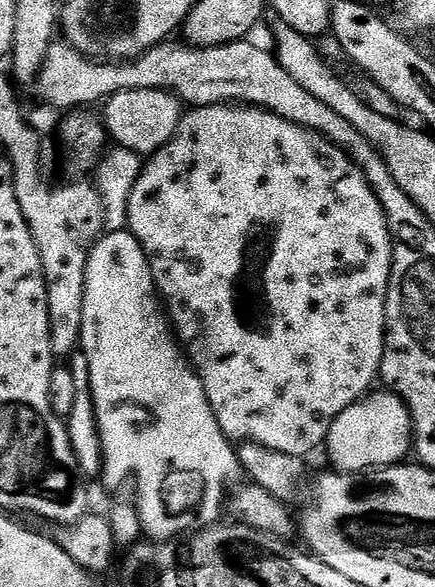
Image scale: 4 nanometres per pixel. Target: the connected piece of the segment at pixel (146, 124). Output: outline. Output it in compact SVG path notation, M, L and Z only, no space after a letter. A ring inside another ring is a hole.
M124 89L121 93L114 93L106 102L105 108L107 108L107 114L102 114L101 120L107 130L108 138L118 148L128 149L140 155L156 153L162 145L169 143L185 112L184 102L166 89Z

